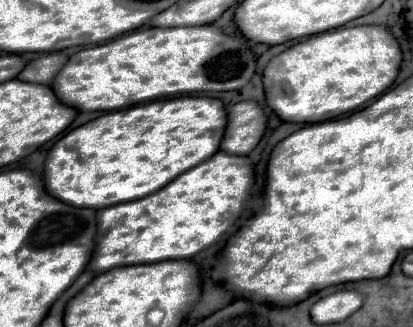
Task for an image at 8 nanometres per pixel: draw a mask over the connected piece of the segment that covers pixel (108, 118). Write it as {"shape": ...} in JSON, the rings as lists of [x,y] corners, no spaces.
{"shape":[[[171,97],[105,113],[63,135],[45,161],[45,189],[75,207],[111,207],[143,199],[219,151],[227,109],[215,97]]]}

